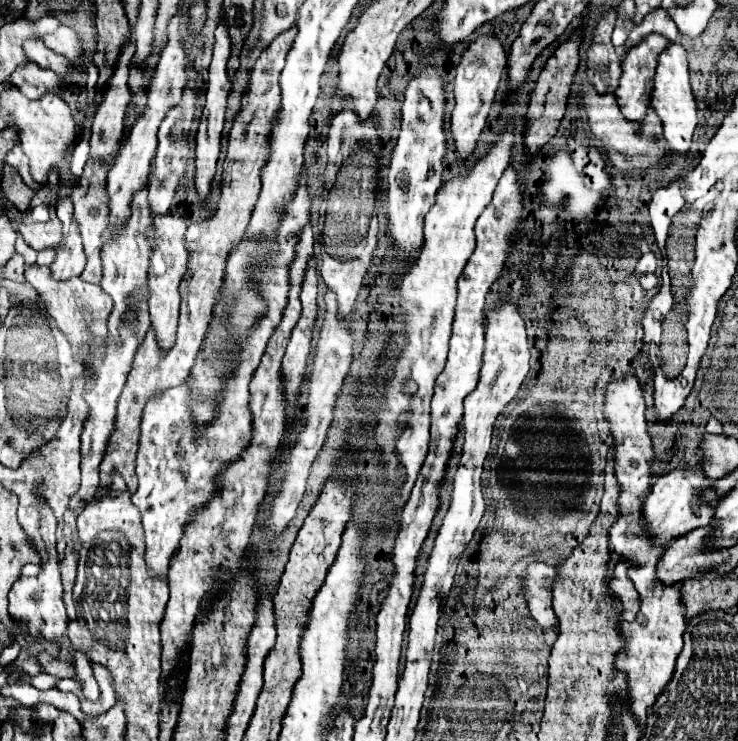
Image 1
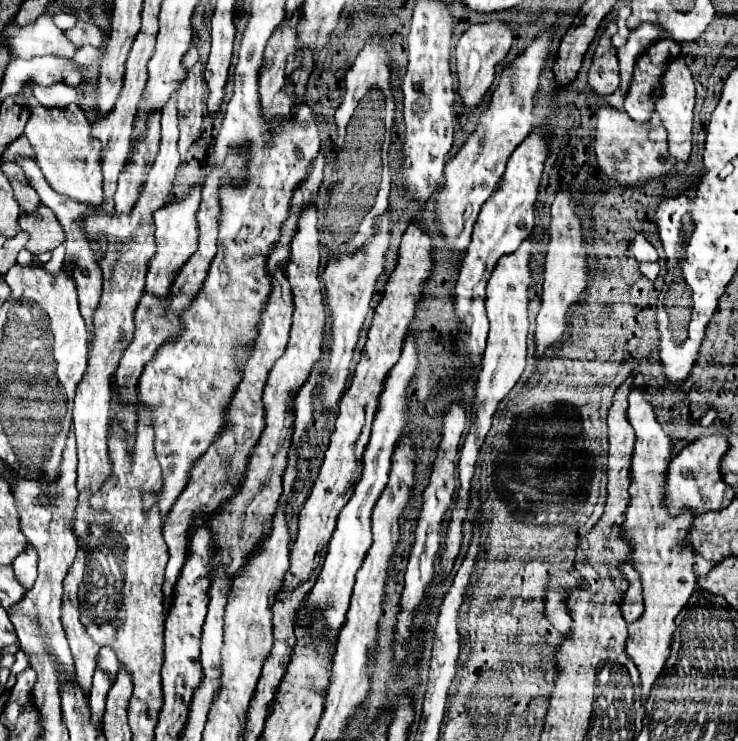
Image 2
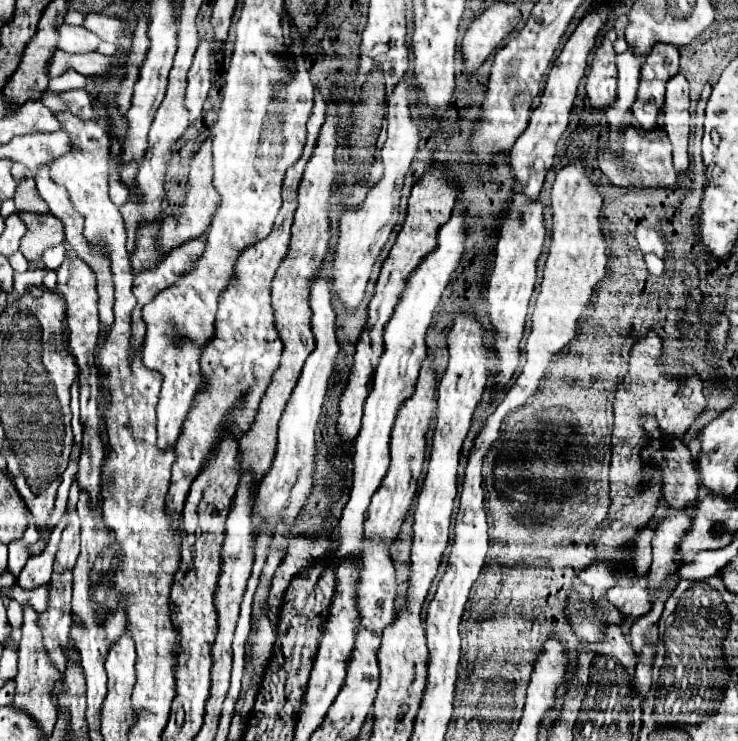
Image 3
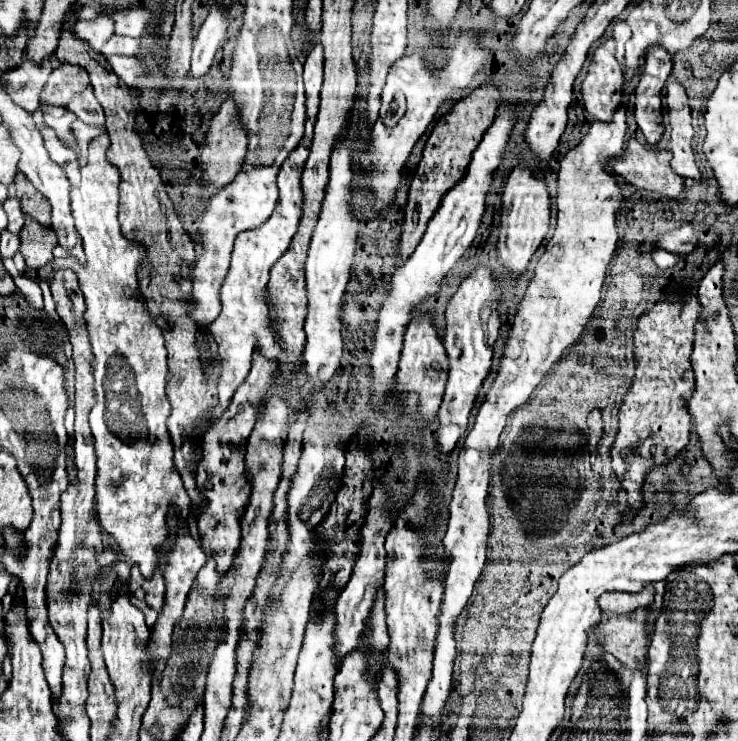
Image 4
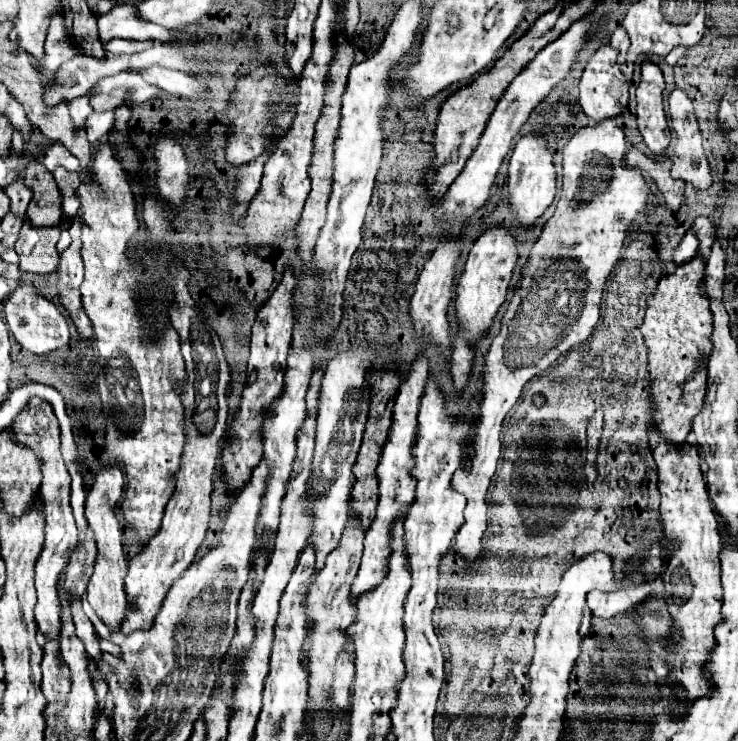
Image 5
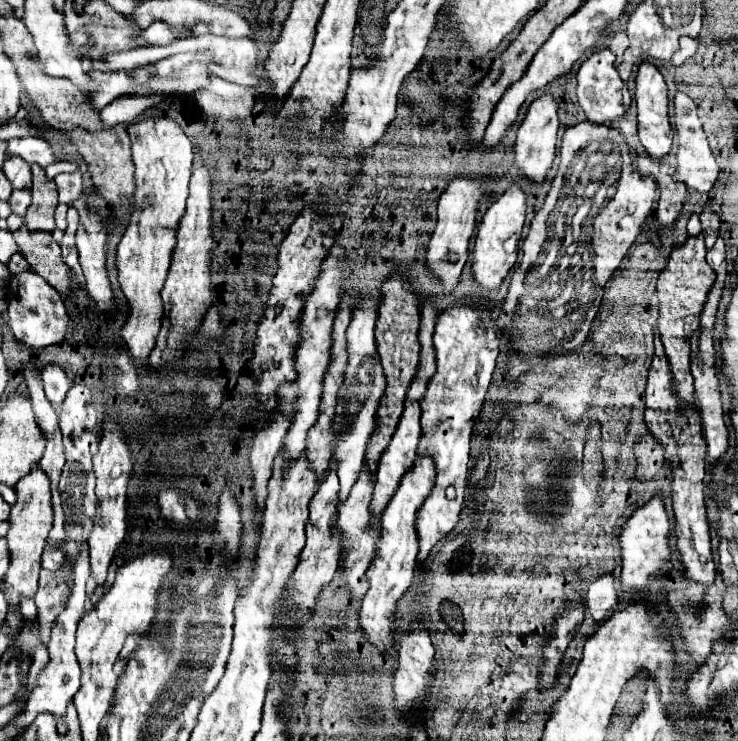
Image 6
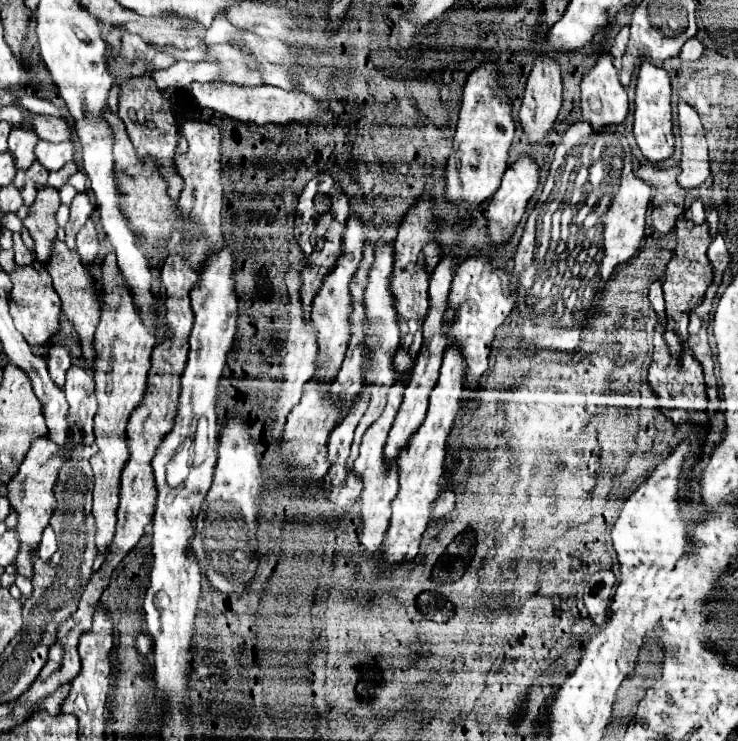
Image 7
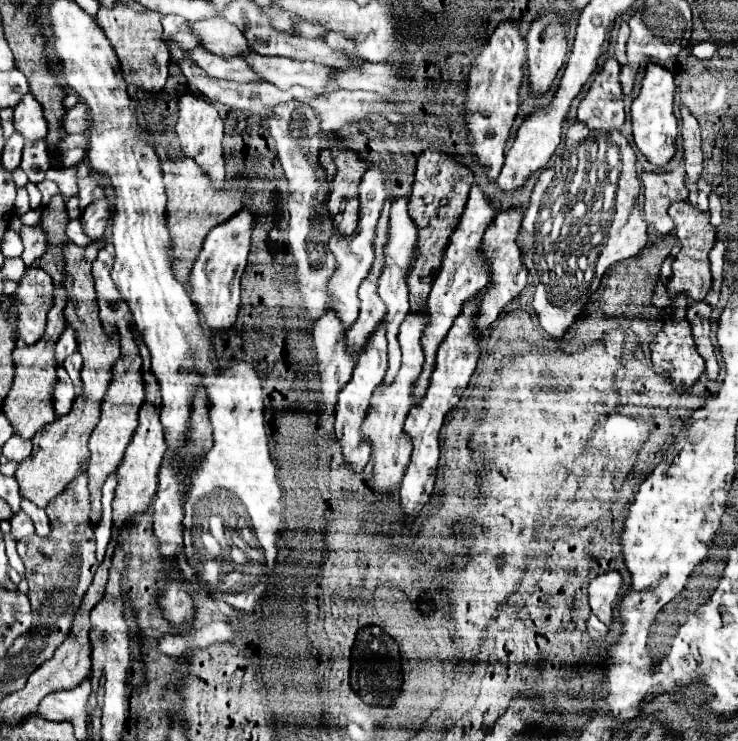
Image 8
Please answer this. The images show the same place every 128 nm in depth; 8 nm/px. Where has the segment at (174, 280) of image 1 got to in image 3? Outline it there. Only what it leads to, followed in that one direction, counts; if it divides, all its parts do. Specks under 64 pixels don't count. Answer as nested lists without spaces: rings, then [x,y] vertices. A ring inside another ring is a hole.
[[[206,138],[200,146],[200,150],[194,154],[192,158],[192,166],[190,166],[190,176],[188,176],[188,192],[186,192],[186,204],[180,212],[174,212],[172,216],[164,216],[162,220],[162,228],[158,232],[158,248],[162,254],[168,254],[170,250],[182,246],[184,242],[198,238],[206,232],[206,228],[210,226],[212,220],[212,212],[216,212],[216,204],[218,204],[218,192],[212,184],[212,138]]]

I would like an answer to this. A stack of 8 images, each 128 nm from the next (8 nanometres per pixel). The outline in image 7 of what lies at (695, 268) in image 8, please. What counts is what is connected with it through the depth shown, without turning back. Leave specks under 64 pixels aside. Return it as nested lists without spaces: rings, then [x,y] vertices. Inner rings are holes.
[[[680,216],[676,220],[676,250],[674,250],[674,258],[670,260],[666,274],[664,274],[664,300],[666,300],[666,316],[668,316],[668,324],[666,324],[666,344],[670,348],[670,352],[674,356],[680,354],[682,350],[682,342],[686,342],[688,336],[688,314],[692,312],[692,308],[696,308],[702,300],[704,300],[704,292],[706,288],[712,284],[712,266],[710,260],[706,256],[708,244],[710,244],[710,234],[708,234],[708,224],[694,224],[692,220]]]

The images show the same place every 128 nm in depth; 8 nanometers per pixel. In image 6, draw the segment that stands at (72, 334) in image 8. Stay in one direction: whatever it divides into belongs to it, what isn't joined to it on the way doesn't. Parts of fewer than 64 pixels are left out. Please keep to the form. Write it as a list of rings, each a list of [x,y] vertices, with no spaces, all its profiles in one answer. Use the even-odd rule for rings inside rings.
[[[46,364],[42,368],[42,378],[44,378],[46,396],[50,398],[54,408],[58,408],[68,392],[68,388],[70,388],[68,370],[64,366],[58,366],[58,364]]]

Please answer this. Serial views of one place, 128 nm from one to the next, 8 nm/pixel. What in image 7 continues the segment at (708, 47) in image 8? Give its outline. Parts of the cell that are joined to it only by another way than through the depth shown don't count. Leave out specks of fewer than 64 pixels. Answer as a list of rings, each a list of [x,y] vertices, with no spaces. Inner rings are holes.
[[[694,37],[684,44],[684,55],[682,54],[681,58],[696,61],[704,56],[704,52],[706,52],[706,46],[704,46],[700,40]]]

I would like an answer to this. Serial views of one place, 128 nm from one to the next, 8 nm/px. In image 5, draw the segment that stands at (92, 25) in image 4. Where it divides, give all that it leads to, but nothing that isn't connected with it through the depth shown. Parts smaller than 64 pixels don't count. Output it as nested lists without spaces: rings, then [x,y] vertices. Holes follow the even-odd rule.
[[[120,2],[110,12],[98,16],[100,40],[110,38],[134,38],[134,40],[158,40],[158,42],[182,42],[170,30],[156,26],[154,22],[142,20],[138,8],[132,2]]]

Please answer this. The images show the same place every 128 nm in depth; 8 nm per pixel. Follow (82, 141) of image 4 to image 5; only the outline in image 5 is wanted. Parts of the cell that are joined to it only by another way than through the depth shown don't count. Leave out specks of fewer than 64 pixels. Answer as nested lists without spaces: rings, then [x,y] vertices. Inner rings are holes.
[[[106,110],[106,112],[94,112],[86,118],[86,132],[88,132],[88,140],[100,142],[102,138],[106,138],[110,134],[114,126],[114,110]]]

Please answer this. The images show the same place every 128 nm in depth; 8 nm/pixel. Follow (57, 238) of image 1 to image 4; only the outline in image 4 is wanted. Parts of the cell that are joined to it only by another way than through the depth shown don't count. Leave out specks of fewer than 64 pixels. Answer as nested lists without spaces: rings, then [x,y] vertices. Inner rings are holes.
[[[26,216],[24,228],[20,230],[20,254],[26,260],[28,270],[40,270],[52,262],[52,250],[58,246],[56,232],[52,228],[38,224]]]

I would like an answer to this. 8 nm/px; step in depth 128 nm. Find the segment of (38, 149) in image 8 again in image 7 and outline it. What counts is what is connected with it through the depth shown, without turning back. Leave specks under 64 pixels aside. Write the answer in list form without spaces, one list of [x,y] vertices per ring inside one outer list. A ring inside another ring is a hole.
[[[32,162],[32,168],[26,168],[24,172],[18,172],[16,178],[14,178],[14,184],[16,188],[22,192],[22,198],[24,198],[24,204],[32,204],[34,198],[36,198],[36,184],[38,184],[38,178],[48,178],[48,170],[44,170],[40,164]]]

